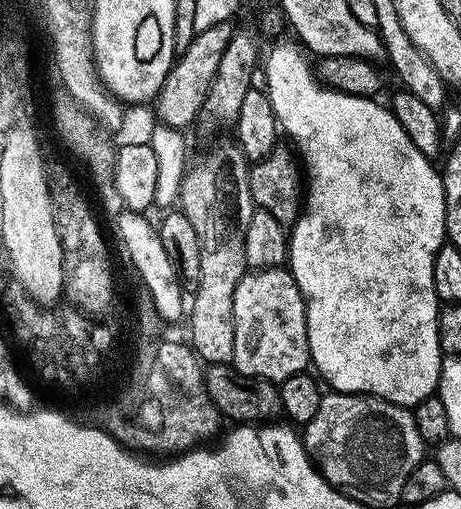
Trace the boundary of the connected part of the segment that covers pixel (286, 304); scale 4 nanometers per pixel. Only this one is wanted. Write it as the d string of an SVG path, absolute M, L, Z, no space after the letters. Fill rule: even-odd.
M288 269L253 270L239 280L233 297L233 327L235 348L232 367L252 378L266 378L278 384L291 376L302 373L310 365L307 320L305 319L305 297L299 292L292 273Z

